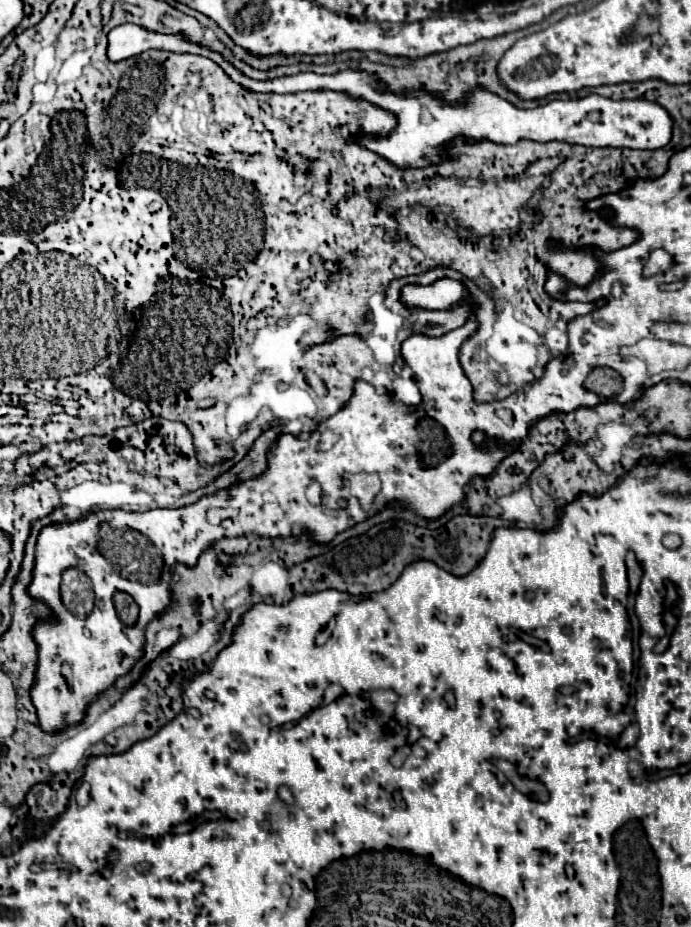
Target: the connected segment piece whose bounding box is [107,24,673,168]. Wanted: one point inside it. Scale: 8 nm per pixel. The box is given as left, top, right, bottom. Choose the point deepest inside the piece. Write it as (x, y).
(427, 122)

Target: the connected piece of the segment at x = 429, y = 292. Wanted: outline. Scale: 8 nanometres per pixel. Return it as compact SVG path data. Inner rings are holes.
M437 280L431 286L409 284L403 288L403 302L409 306L421 306L427 310L449 310L455 302L465 298L465 288L457 280Z

